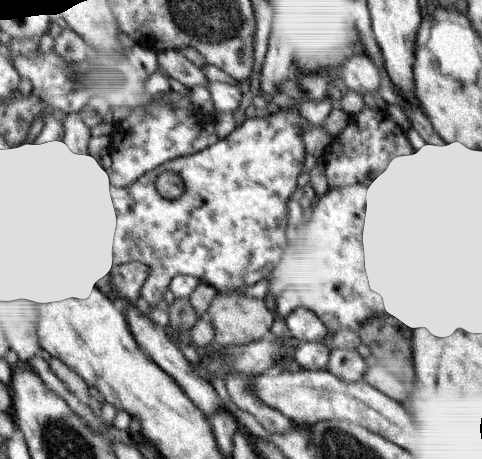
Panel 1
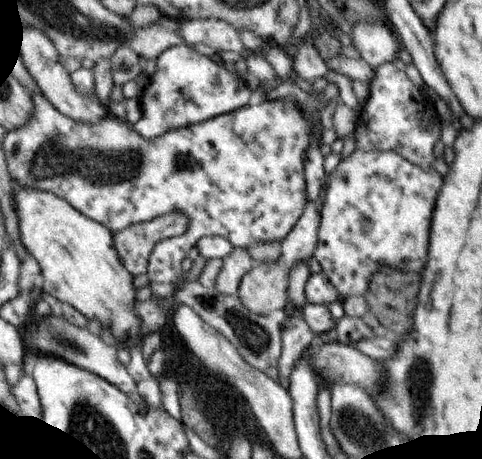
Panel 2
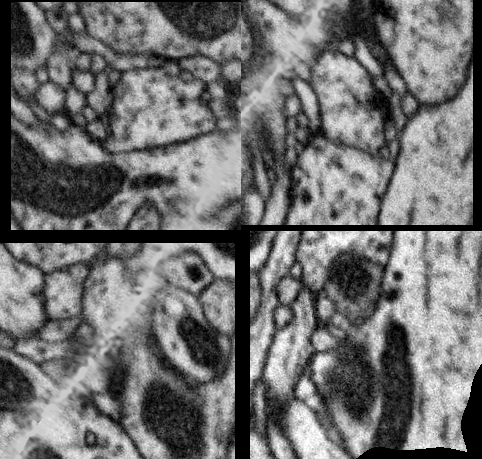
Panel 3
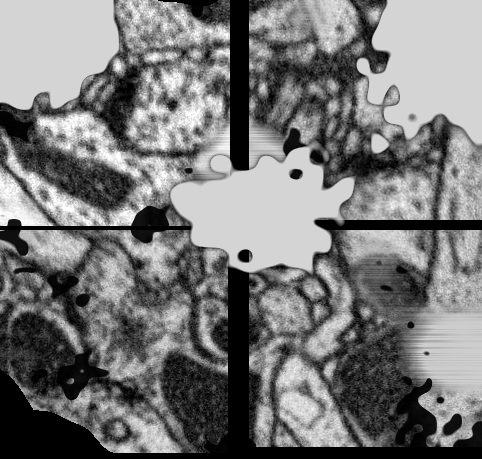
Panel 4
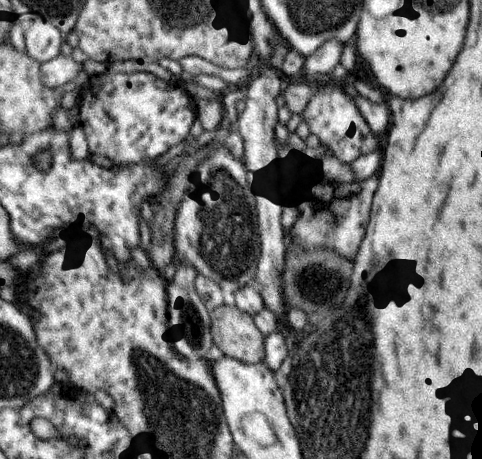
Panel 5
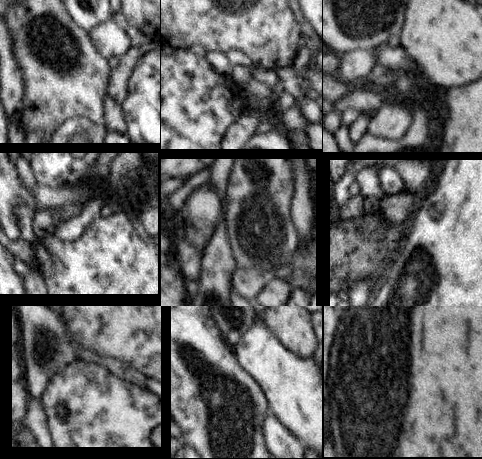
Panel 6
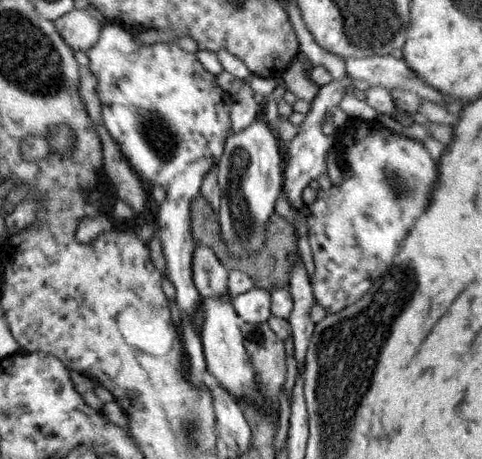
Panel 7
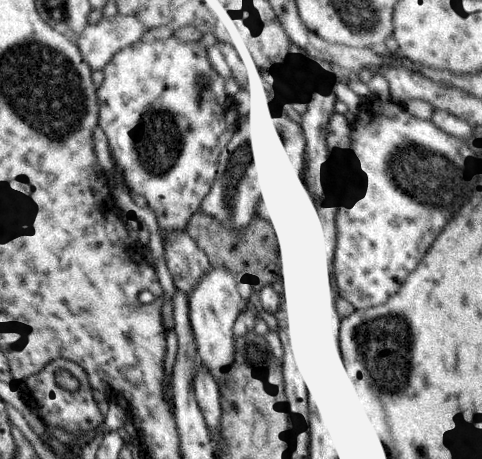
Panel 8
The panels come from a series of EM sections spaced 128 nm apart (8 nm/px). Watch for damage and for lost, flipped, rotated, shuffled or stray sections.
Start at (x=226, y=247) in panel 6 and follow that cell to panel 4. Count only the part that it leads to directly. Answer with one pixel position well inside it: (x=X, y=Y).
(x=217, y=327)

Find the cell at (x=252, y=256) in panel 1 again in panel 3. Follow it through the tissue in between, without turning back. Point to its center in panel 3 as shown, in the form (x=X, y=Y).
(x=72, y=193)

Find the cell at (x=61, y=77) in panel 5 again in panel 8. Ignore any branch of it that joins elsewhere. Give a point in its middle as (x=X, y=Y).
(x=101, y=42)

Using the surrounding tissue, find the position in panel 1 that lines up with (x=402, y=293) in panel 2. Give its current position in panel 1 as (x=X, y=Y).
(x=382, y=320)

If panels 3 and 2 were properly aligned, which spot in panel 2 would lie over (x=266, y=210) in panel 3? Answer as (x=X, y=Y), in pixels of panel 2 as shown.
(x=304, y=214)

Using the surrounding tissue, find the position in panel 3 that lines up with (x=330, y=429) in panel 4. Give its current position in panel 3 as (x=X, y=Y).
(x=308, y=436)

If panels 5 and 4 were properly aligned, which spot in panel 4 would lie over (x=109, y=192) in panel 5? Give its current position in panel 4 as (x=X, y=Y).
(x=145, y=191)

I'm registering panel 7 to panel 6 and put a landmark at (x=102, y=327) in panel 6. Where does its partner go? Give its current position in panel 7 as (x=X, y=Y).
(x=56, y=334)

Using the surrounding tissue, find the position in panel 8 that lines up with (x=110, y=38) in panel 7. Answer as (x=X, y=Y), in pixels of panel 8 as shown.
(x=125, y=58)

